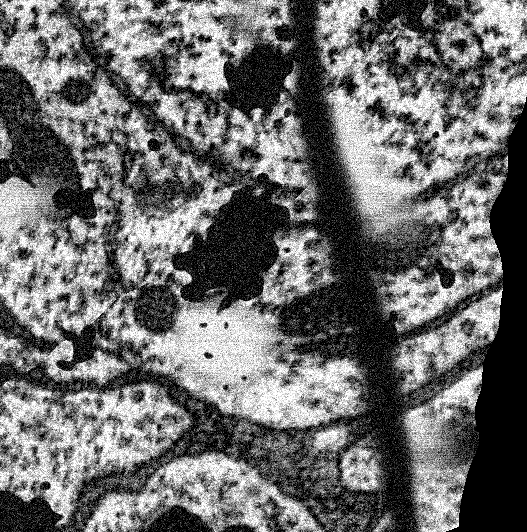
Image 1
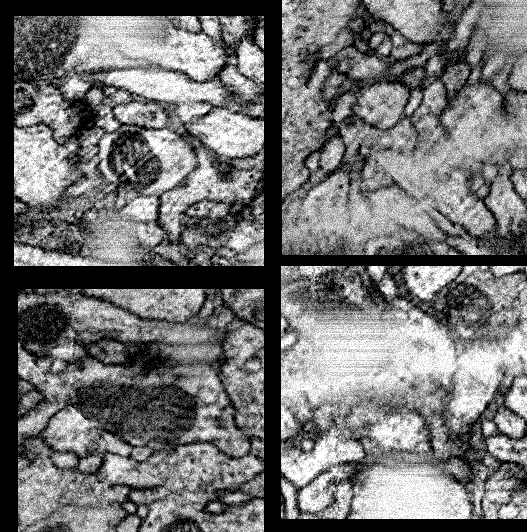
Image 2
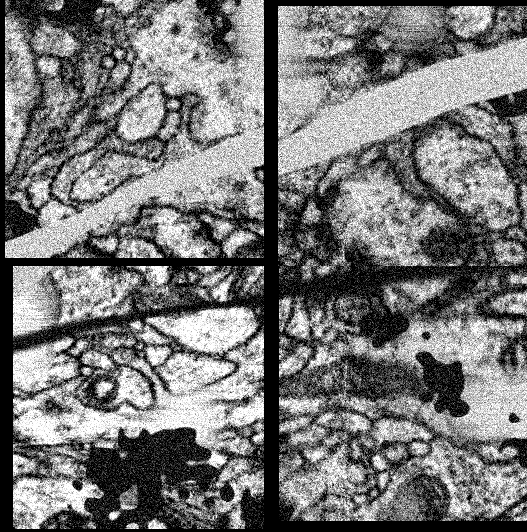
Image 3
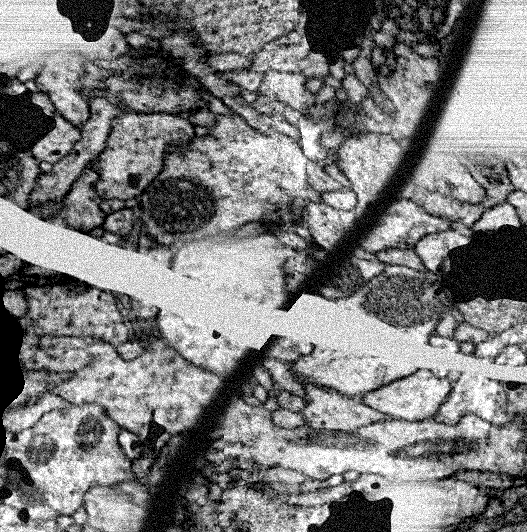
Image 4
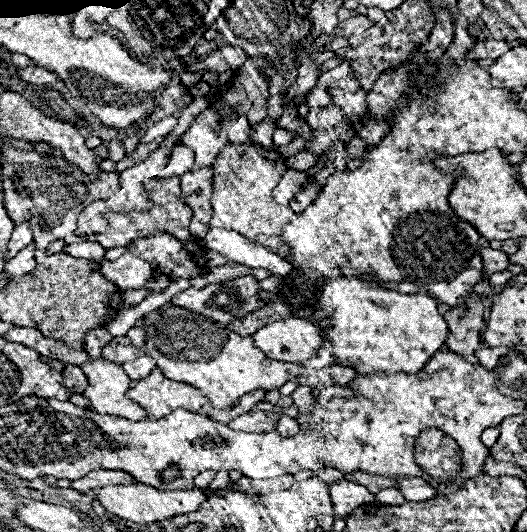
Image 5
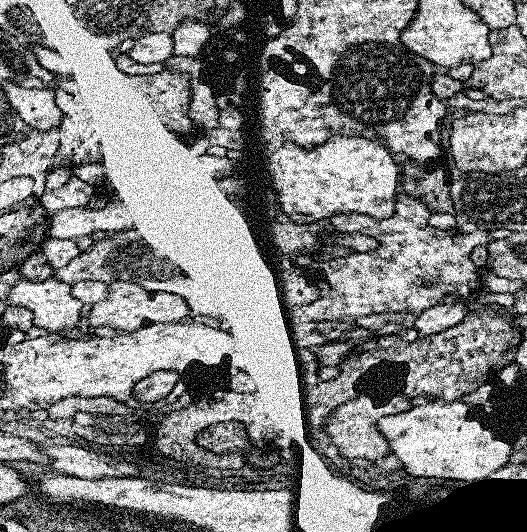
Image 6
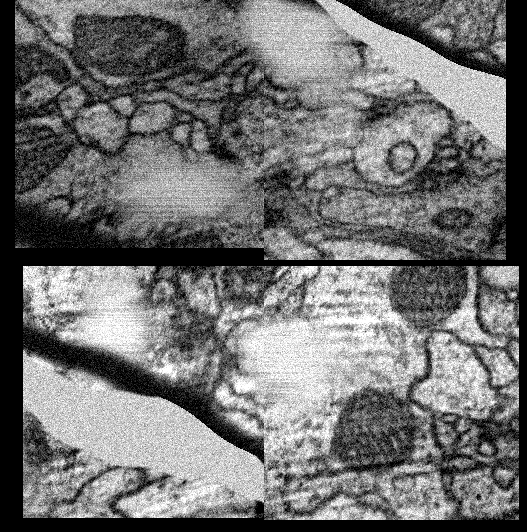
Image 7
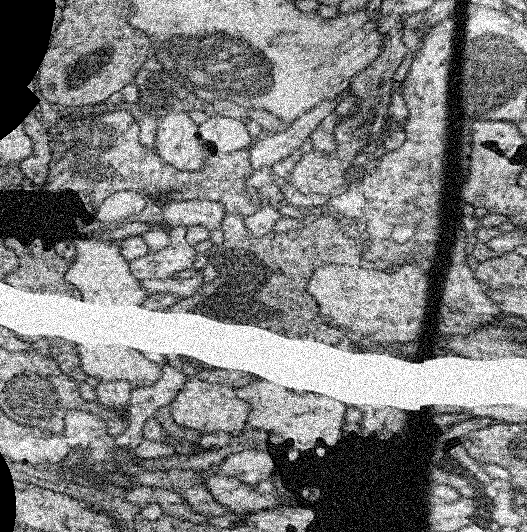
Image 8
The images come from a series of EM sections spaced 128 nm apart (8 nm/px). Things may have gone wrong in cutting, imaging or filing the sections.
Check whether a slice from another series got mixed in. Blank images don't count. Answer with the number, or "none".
1

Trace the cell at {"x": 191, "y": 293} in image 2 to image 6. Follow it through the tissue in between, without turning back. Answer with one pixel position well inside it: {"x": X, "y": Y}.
{"x": 348, "y": 175}

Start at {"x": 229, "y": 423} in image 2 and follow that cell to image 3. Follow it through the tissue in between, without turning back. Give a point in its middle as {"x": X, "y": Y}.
{"x": 406, "y": 374}

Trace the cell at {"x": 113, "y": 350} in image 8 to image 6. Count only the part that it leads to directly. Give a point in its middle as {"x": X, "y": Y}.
{"x": 50, "y": 298}

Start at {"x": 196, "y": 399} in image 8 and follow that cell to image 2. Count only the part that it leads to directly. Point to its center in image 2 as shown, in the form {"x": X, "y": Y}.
{"x": 228, "y": 134}

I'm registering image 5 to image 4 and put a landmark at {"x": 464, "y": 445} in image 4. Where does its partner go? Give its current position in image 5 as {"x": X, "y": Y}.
{"x": 116, "y": 449}

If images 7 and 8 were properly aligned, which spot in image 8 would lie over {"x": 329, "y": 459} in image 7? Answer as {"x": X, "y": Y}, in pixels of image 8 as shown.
{"x": 413, "y": 230}

